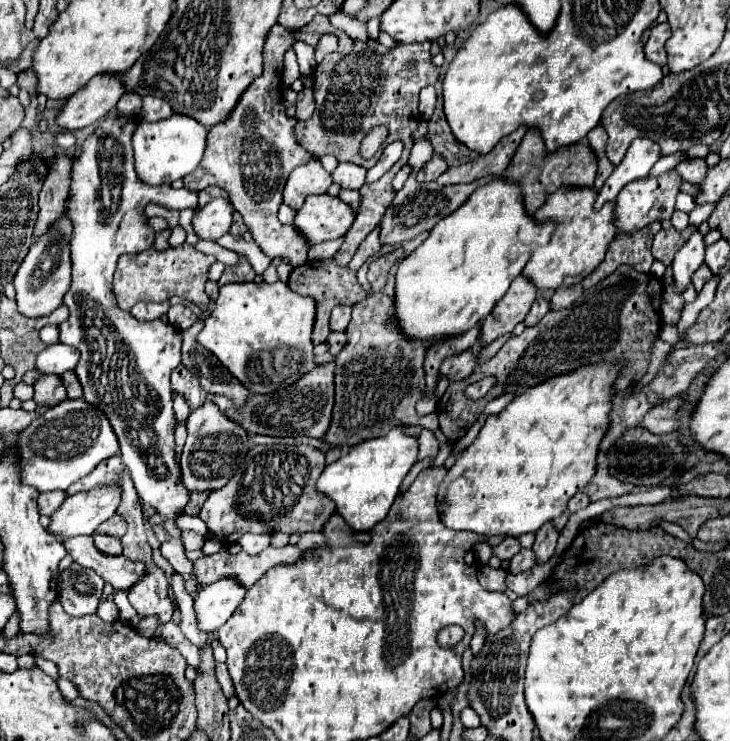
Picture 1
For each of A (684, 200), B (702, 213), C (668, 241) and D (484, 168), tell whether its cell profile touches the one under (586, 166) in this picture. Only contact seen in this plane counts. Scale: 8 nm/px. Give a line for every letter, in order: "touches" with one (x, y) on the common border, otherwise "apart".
A: apart
B: apart
C: apart
D: touches (515, 152)

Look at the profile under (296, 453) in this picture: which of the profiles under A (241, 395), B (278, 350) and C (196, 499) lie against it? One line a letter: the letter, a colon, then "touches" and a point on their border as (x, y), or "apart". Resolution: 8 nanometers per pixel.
A: apart
B: apart
C: touches (203, 503)

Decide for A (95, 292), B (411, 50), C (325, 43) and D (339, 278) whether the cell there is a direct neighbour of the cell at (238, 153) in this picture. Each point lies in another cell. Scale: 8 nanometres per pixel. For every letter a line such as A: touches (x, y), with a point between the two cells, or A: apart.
A: touches (191, 189)
B: touches (299, 142)
C: apart
D: touches (302, 263)

